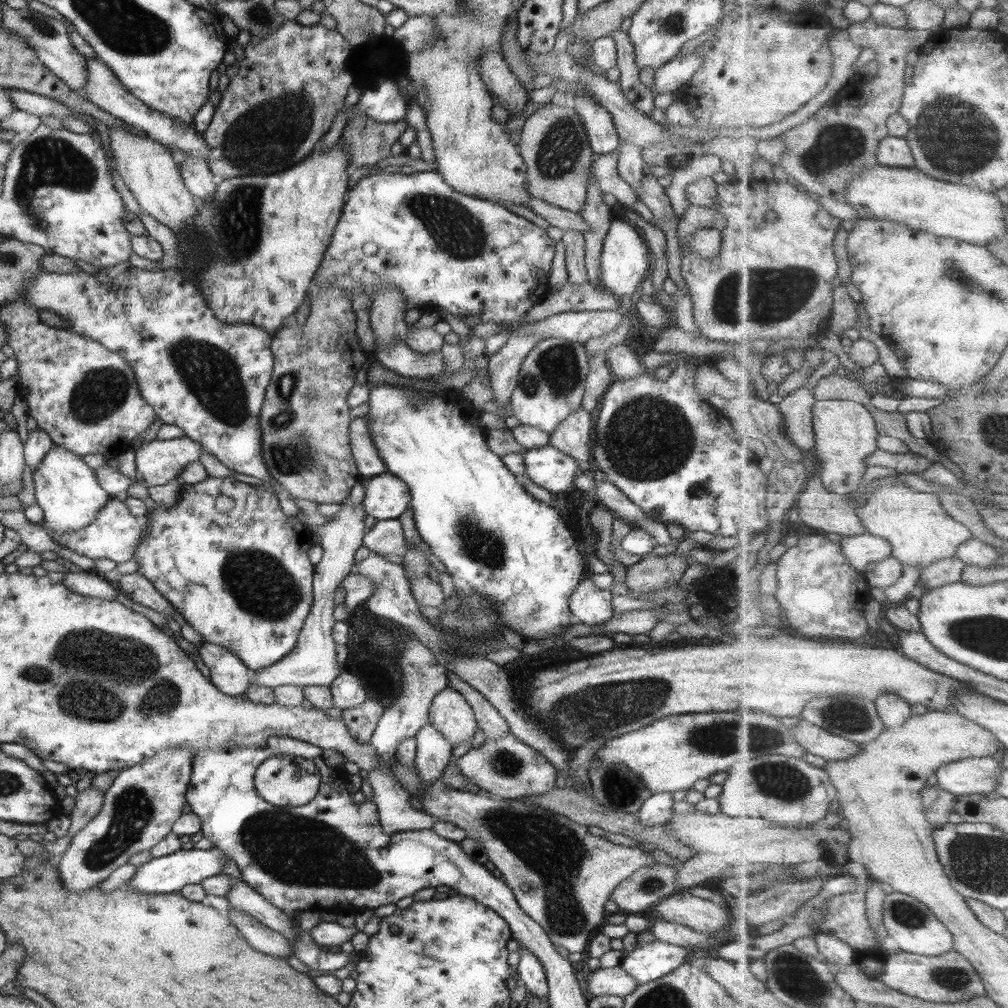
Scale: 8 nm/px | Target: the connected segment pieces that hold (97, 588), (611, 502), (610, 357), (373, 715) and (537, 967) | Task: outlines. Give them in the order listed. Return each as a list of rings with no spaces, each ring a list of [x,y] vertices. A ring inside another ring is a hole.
[[[78,570],[66,573],[62,584],[72,592],[81,596],[101,599],[104,601],[117,601],[119,589],[108,579],[98,575],[90,574],[88,571]]]
[[[608,479],[596,481],[596,490],[602,502],[600,504],[609,508],[621,521],[633,527],[649,532],[658,545],[669,544],[670,537],[666,524],[650,515],[647,515],[637,504],[634,504],[617,486]]]
[[[624,342],[612,347],[608,353],[605,353],[607,354],[607,365],[617,380],[630,380],[647,374],[646,372],[651,372],[649,368],[644,368],[638,354]]]
[[[366,699],[354,708],[342,709],[342,719],[361,743],[371,740],[385,708],[377,699]]]
[[[520,946],[517,950],[520,953],[518,963],[519,984],[524,985],[527,990],[532,992],[533,1001],[537,996],[547,999],[548,985],[544,965],[540,959],[526,947]]]

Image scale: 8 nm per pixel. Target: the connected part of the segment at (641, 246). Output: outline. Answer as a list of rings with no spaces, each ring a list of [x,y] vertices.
[[[612,219],[603,240],[600,258],[600,277],[604,283],[603,288],[619,297],[620,300],[626,296],[632,297],[634,292],[638,292],[642,281],[648,275],[648,267],[650,267],[649,249],[636,229],[637,227],[630,221]]]

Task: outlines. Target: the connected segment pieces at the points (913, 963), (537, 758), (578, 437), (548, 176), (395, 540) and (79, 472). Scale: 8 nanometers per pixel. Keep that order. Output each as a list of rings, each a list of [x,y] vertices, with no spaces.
[[[958,950],[942,956],[926,956],[904,951],[884,956],[884,962],[886,965],[880,979],[891,988],[922,1000],[956,1004],[980,996],[989,996],[987,984],[976,965]]]
[[[504,734],[499,739],[486,739],[481,746],[472,747],[466,754],[455,759],[460,772],[471,782],[491,796],[516,799],[522,796],[540,795],[555,787],[556,767],[545,756],[516,736]]]
[[[582,406],[568,415],[553,430],[549,443],[569,454],[579,464],[580,473],[594,479],[594,469],[590,468],[592,460],[590,444],[592,444],[591,414]]]
[[[553,103],[540,108],[524,122],[517,148],[526,165],[526,190],[534,198],[538,198],[558,208],[578,213],[585,205],[590,184],[591,164],[595,160],[591,150],[584,124],[576,109],[571,105],[556,106]]]
[[[398,519],[377,520],[364,535],[362,544],[376,554],[402,558],[408,546]]]
[[[57,445],[48,451],[42,464],[33,471],[33,480],[36,502],[44,512],[43,524],[53,534],[86,528],[113,497],[100,486],[94,469],[86,465],[80,454]]]

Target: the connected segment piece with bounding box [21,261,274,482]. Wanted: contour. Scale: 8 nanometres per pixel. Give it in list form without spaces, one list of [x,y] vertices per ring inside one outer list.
[[[129,261],[116,266],[101,267],[100,273],[98,272],[97,275],[90,275],[83,270],[73,272],[72,274],[41,270],[31,282],[25,284],[25,288],[21,291],[25,294],[25,302],[37,309],[53,310],[58,316],[65,318],[69,322],[68,328],[70,330],[101,342],[112,352],[120,353],[120,356],[123,356],[124,360],[127,360],[132,367],[138,390],[143,399],[154,409],[156,418],[160,418],[166,424],[181,428],[186,437],[192,437],[194,440],[197,440],[203,446],[203,450],[213,454],[230,470],[260,478],[260,480],[265,482],[269,480],[270,474],[262,458],[263,446],[261,443],[259,416],[261,406],[264,404],[266,388],[269,386],[271,374],[273,373],[274,359],[271,351],[271,337],[273,334],[253,324],[236,323],[229,325],[223,323],[214,315],[213,310],[207,306],[204,295],[200,293],[197,284],[194,280],[190,280],[187,274],[172,269],[140,269],[130,265]]]

